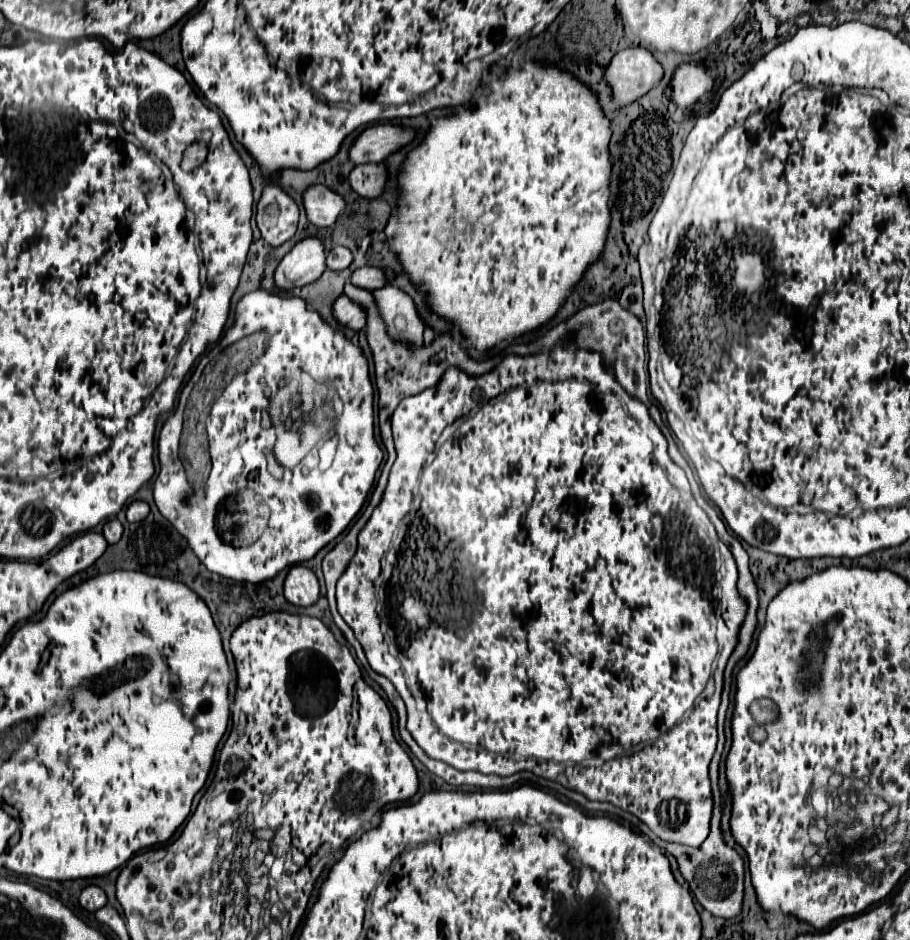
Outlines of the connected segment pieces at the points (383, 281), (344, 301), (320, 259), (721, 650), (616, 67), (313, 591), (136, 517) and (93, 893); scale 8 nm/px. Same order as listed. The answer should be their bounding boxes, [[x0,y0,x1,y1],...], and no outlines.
[[350,267,388,291],[334,295,366,329],[276,237,326,289],[336,337,742,847],[604,47,662,109],[284,565,318,607],[126,501,150,523],[80,885,108,911]]

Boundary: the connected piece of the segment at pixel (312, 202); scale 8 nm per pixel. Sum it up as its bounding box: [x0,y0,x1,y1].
[304,185,346,227]

